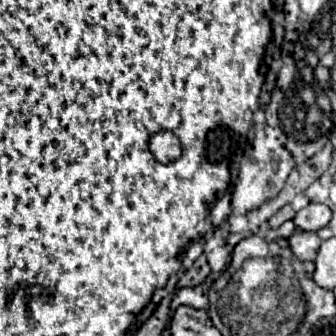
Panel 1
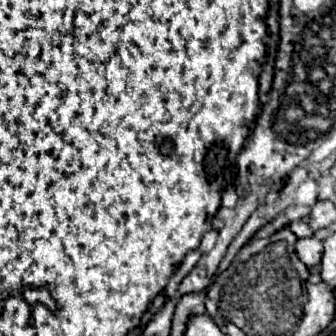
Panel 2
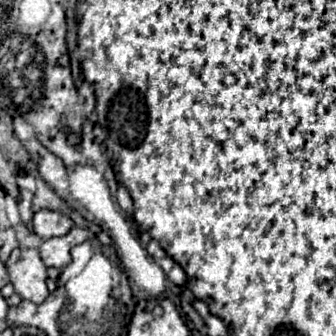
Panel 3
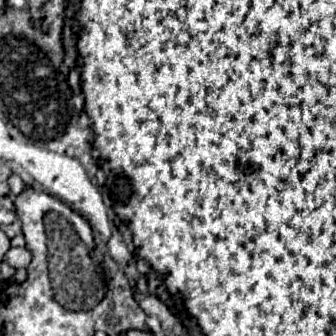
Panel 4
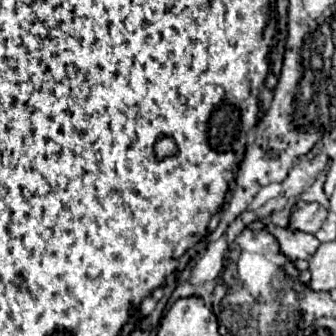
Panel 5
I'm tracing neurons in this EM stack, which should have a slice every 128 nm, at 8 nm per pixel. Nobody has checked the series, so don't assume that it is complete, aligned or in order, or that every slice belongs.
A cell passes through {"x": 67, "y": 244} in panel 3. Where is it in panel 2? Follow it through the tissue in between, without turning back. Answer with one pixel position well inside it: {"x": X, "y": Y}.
{"x": 310, "y": 249}

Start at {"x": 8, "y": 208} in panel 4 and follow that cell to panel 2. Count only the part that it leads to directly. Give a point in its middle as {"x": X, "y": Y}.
{"x": 323, "y": 214}

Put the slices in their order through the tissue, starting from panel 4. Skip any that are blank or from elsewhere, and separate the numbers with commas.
4, 2, 1, 5, 3

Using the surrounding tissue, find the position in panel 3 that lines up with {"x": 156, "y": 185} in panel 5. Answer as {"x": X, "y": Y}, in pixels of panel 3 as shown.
{"x": 197, "y": 194}

